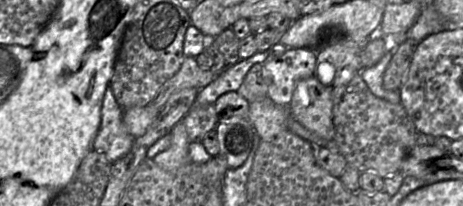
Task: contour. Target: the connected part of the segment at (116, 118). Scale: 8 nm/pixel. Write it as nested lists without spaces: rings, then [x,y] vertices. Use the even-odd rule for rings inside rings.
[[[108,85],[101,107],[101,122],[92,142],[92,149],[104,153],[112,164],[131,150],[136,139],[128,132],[122,117],[123,109],[116,101],[111,85]]]

